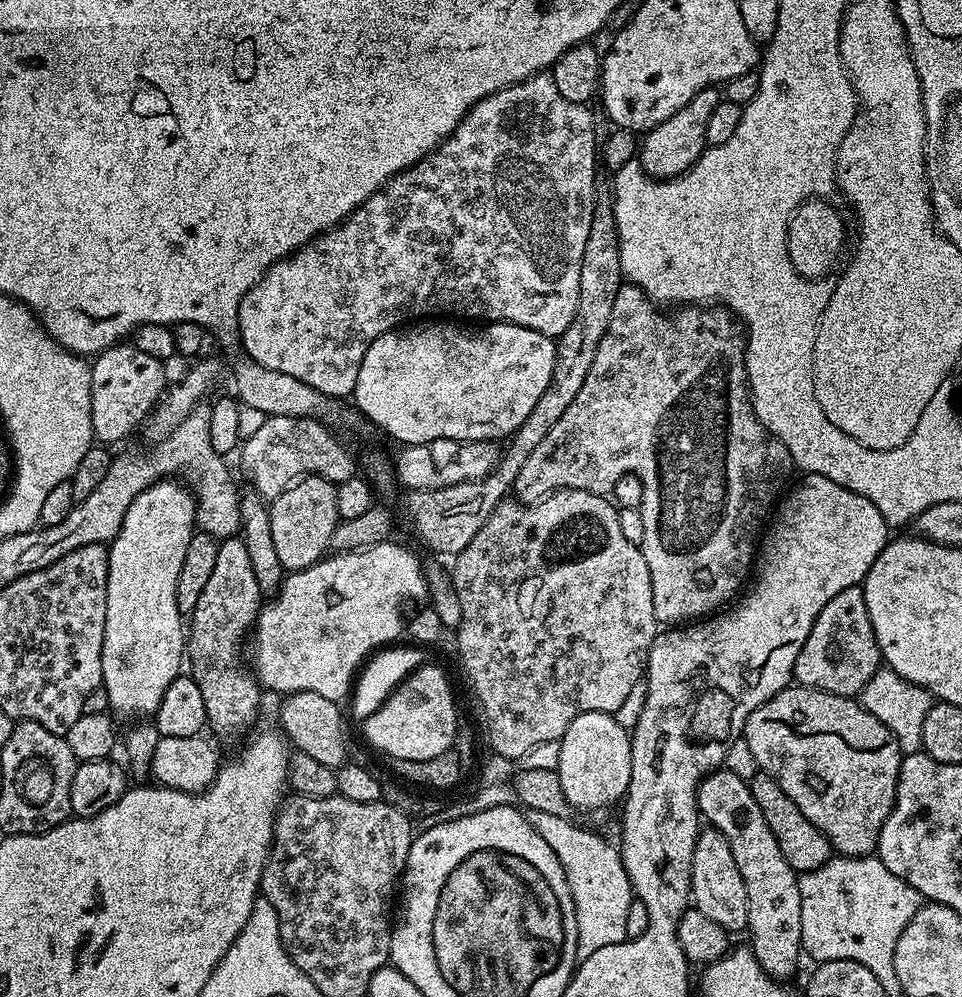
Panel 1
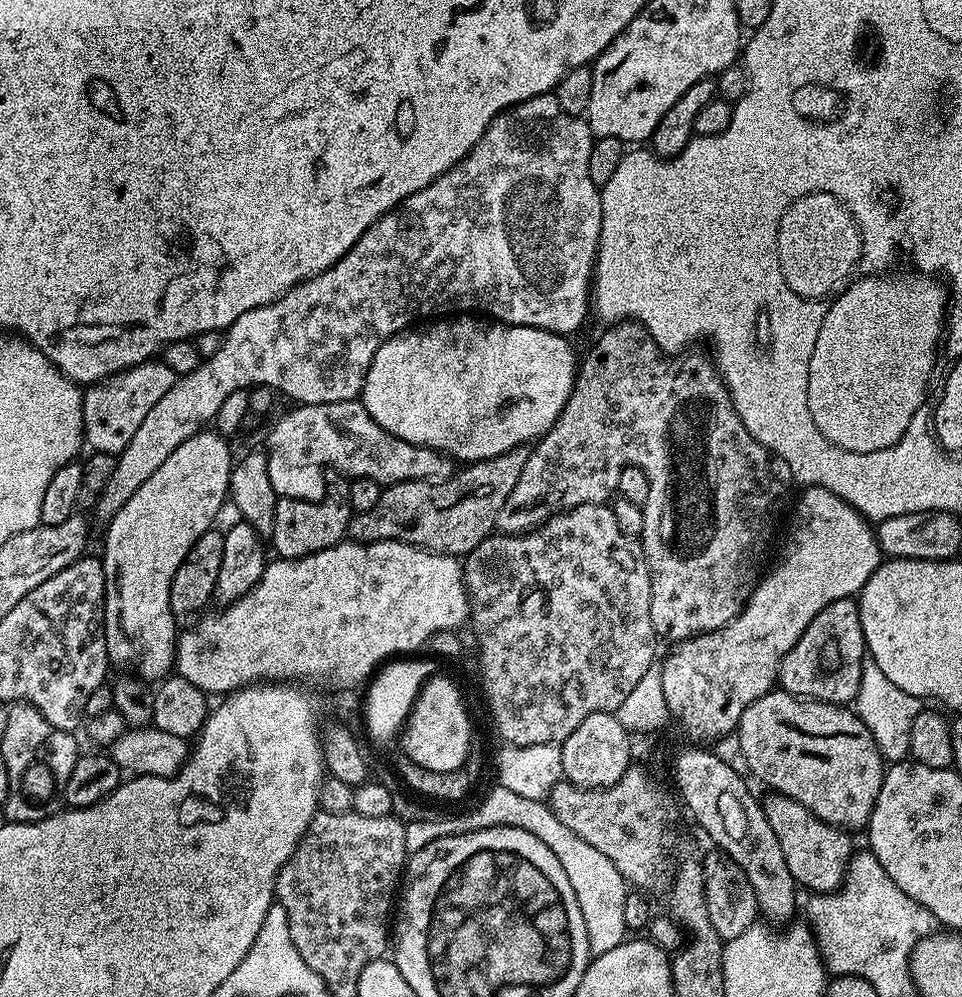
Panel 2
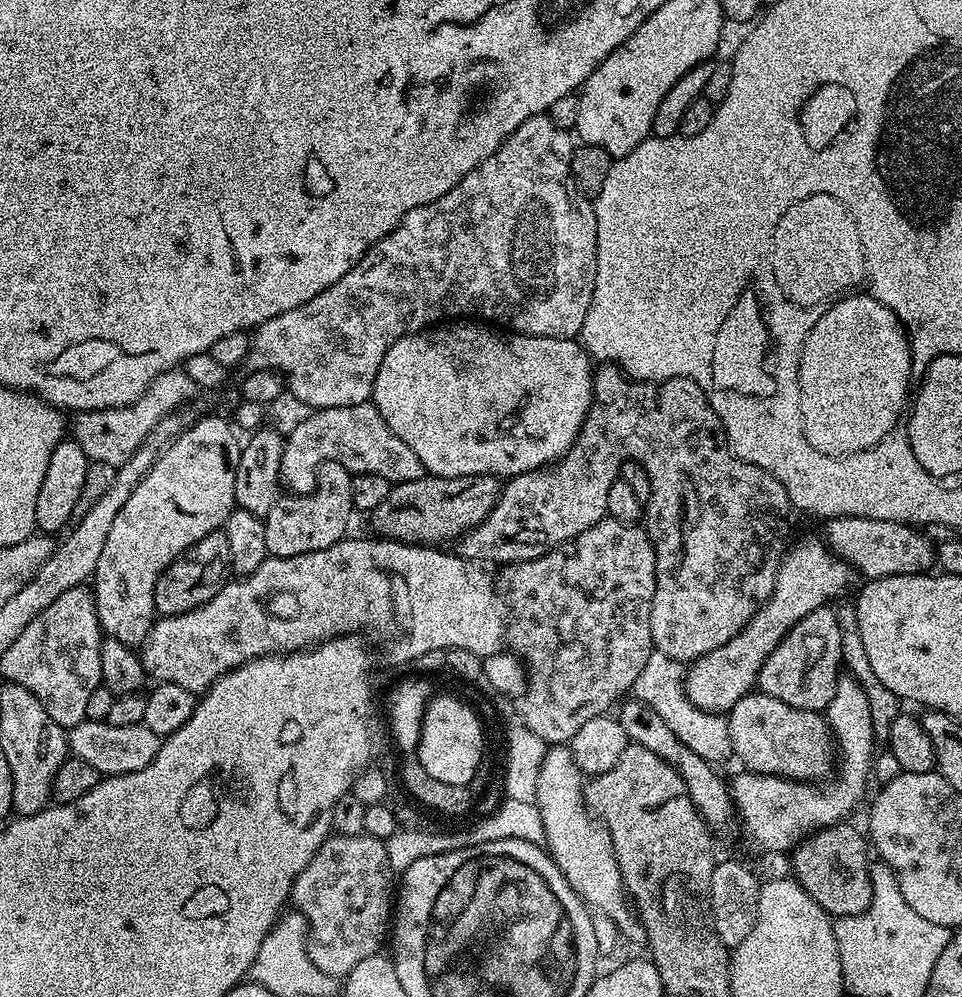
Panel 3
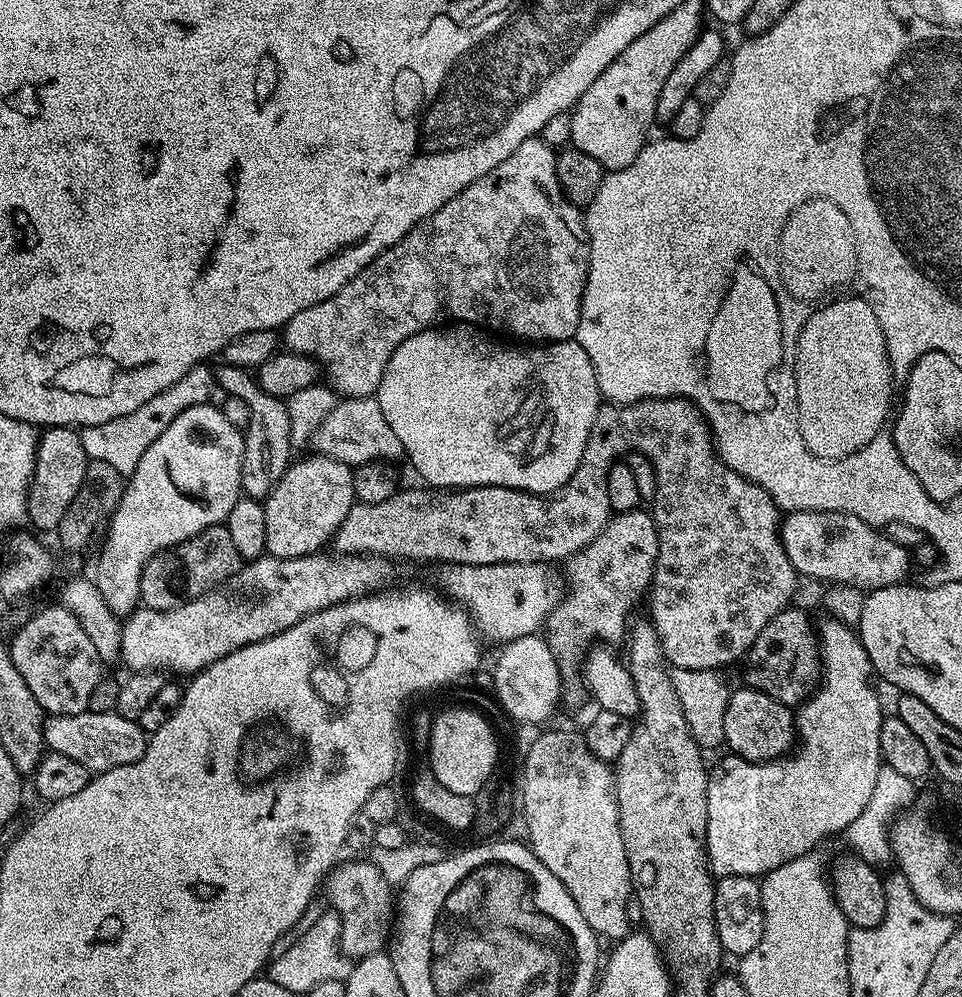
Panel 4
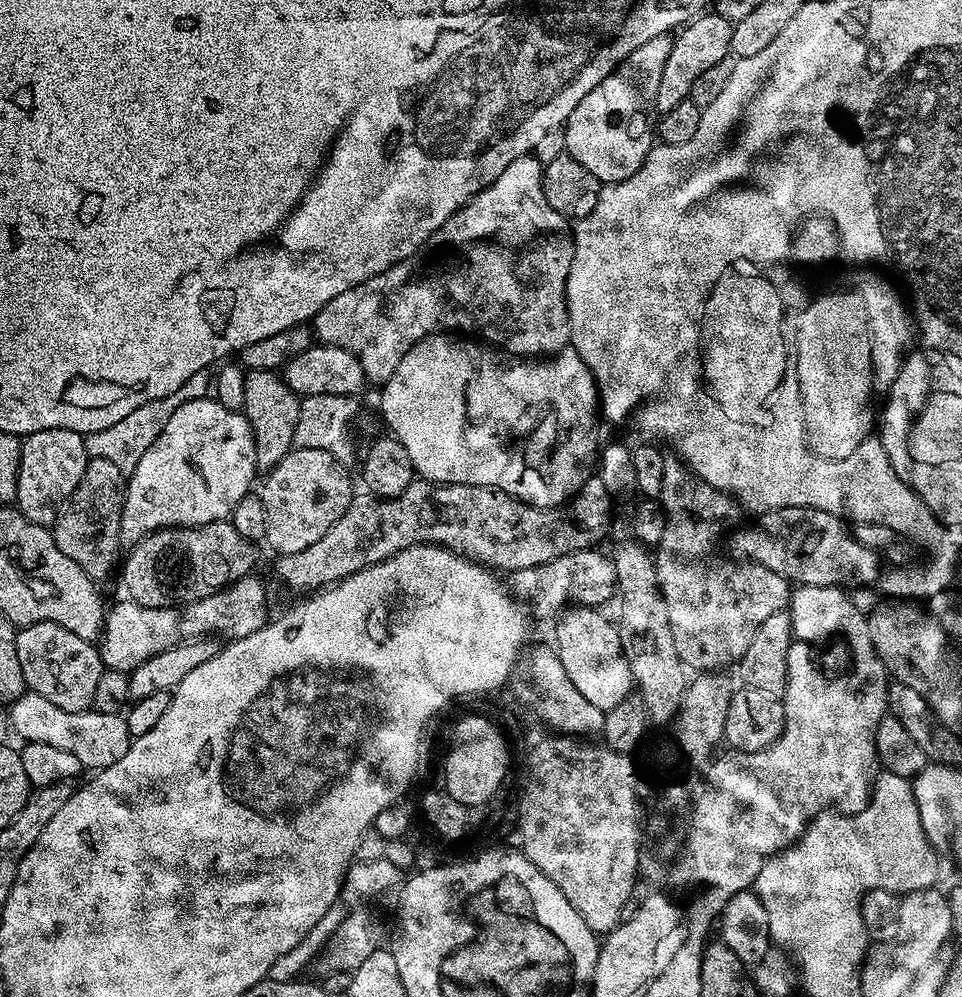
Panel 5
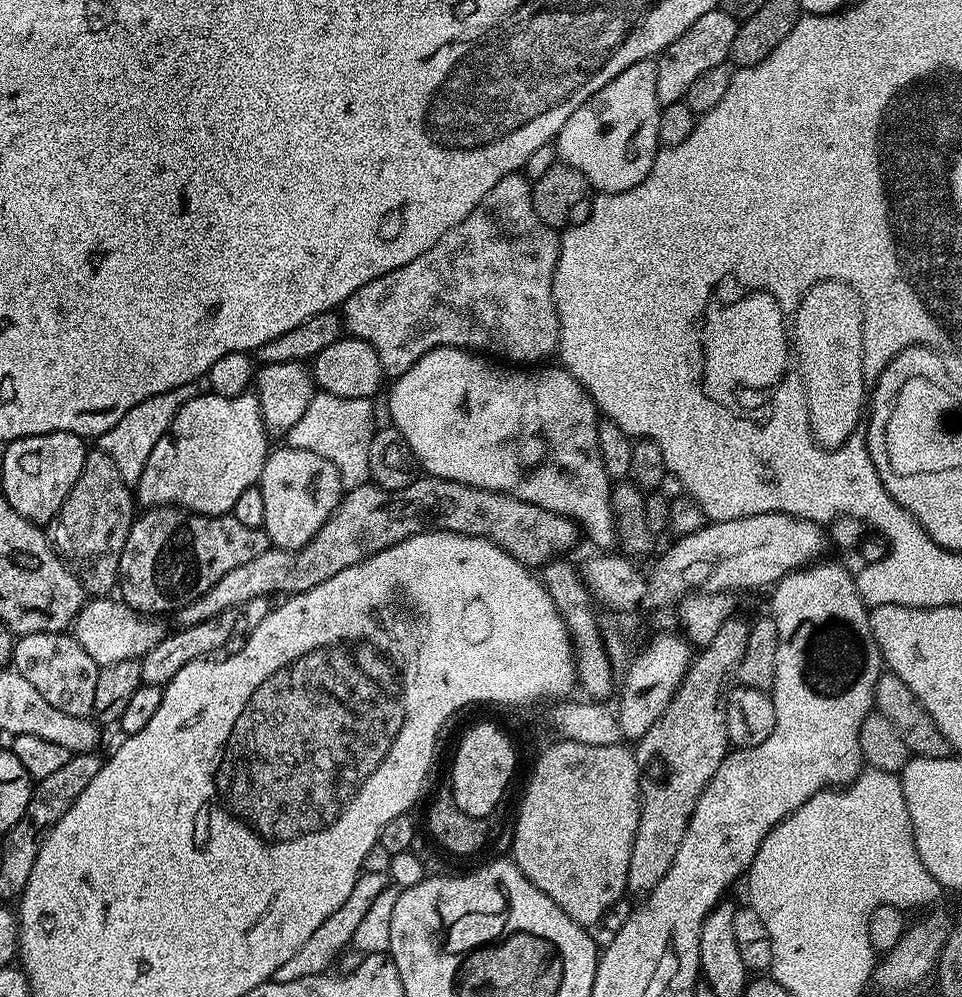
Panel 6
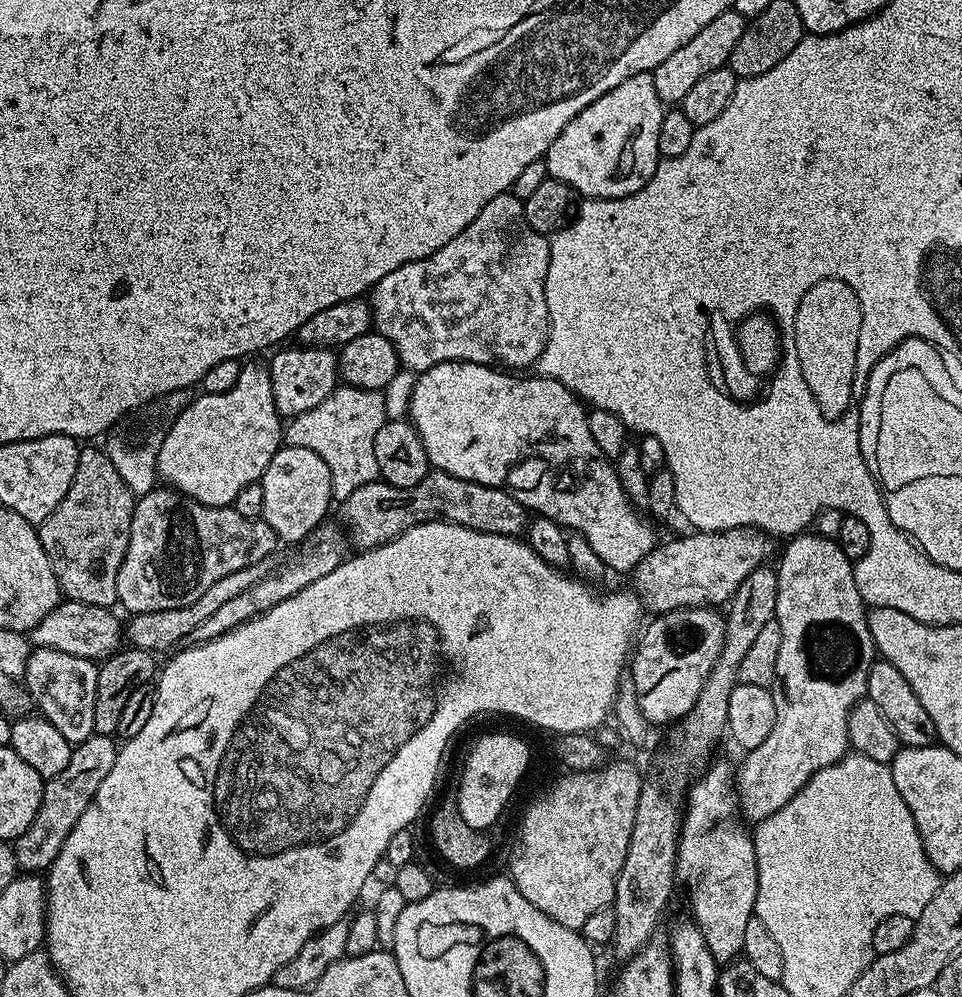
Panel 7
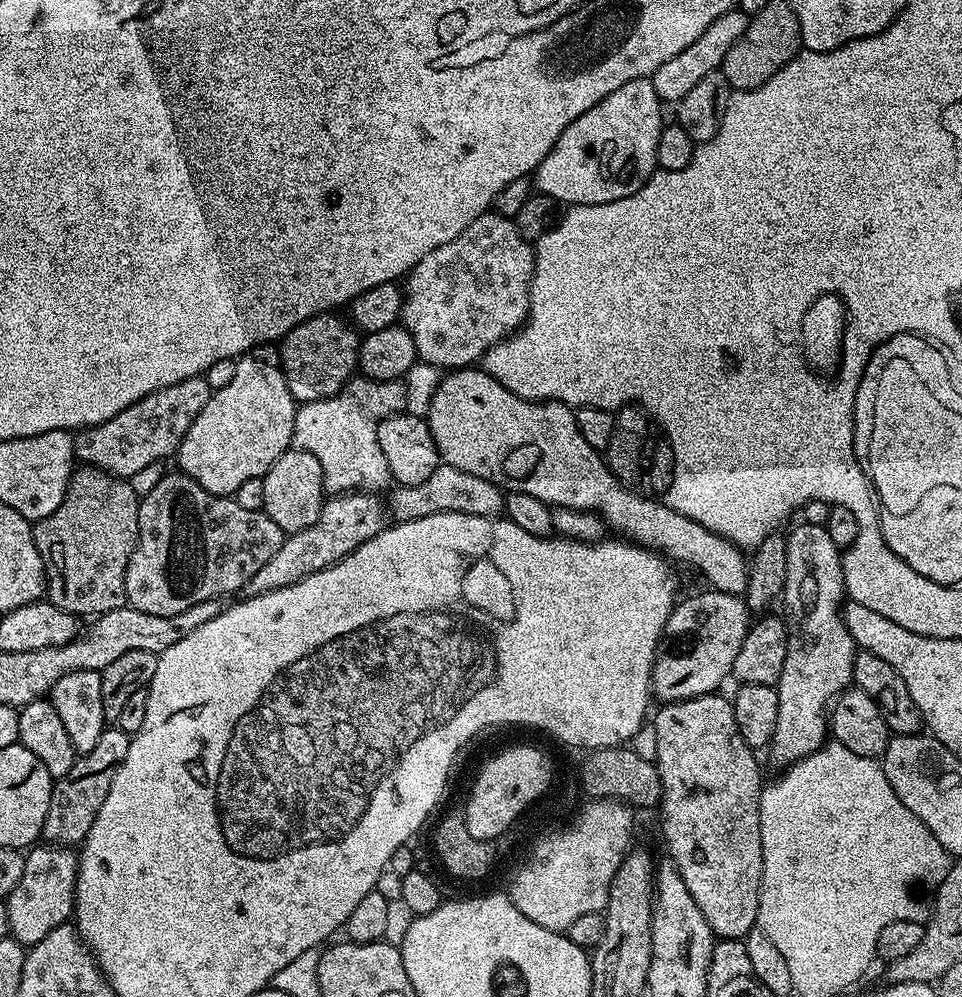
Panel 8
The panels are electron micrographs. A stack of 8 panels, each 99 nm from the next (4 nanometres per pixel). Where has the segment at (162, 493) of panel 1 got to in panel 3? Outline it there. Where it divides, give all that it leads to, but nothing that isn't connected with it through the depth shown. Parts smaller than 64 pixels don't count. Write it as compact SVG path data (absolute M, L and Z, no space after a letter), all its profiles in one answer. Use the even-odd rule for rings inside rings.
M204 416L193 424L191 421L184 431L165 447L168 449L165 452L163 449L157 455L152 469L144 475L142 482L138 482L134 494L126 498L126 506L118 510L118 518L114 518L110 534L106 534L106 546L98 557L94 577L96 613L100 631L104 636L113 636L118 638L118 642L129 646L143 645L157 615L154 606L154 586L160 575L186 549L206 538L206 534L223 529L228 516L236 507L234 474L242 444L239 439L236 441L237 433L233 425L229 421L228 424L220 416Z

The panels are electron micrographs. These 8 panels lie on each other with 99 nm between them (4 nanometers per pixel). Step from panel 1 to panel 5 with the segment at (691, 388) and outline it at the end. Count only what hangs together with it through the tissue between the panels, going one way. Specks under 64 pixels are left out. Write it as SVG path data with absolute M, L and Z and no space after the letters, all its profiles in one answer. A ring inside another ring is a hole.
M665 459L662 494L658 499L664 509L666 530L662 530L660 543L655 545L654 559L660 593L666 602L666 611L670 613L670 630L674 633L678 658L689 669L697 668L695 671L700 674L727 669L727 664L735 665L742 654L746 654L750 642L754 642L754 634L758 634L758 626L762 626L766 618L787 609L794 591L793 585L782 578L782 574L774 574L774 570L768 570L761 564L741 562L736 558L715 560L712 557L716 543L720 539L723 541L741 523L742 509L727 492L698 478L683 460ZM596 474L589 475L565 508L535 508L490 486L433 484L419 478L389 500L363 495L353 495L342 518L318 542L306 546L306 550L298 550L298 554L275 557L276 576L282 583L305 592L331 586L366 566L374 566L419 544L439 544L467 560L511 574L526 570L526 566L542 566L542 562L550 562L577 548L595 545L595 540L604 540L606 536L604 515L609 501Z

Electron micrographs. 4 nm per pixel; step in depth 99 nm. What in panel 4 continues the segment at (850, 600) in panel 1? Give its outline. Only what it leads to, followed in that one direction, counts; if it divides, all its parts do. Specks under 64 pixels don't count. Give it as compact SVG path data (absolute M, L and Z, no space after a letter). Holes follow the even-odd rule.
M797 606L783 608L766 626L762 634L754 638L746 657L744 668L747 687L756 688L762 694L772 696L778 702L799 706L816 691L822 675L822 661L818 632L814 620Z

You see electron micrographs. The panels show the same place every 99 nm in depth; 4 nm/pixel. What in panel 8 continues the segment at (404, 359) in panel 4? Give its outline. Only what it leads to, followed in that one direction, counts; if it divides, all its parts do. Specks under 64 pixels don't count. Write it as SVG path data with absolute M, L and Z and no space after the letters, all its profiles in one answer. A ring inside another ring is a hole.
M476 366L449 371L431 395L426 419L443 463L458 466L458 470L466 470L466 474L478 474L478 478L494 482L501 490L530 494L553 509L572 508L574 511L595 513L611 531L612 528L616 531L613 533L617 537L658 552L669 561L682 560L686 564L693 564L712 583L709 585L715 591L735 596L743 593L748 581L748 570L742 549L725 536L706 530L706 526L694 522L694 518L678 514L667 502L660 501L659 504L656 500L643 500L638 493L631 492L632 488L617 480L609 470L605 457L598 449L582 438L576 413L569 405L560 404L557 400L522 398L506 390L502 382Z

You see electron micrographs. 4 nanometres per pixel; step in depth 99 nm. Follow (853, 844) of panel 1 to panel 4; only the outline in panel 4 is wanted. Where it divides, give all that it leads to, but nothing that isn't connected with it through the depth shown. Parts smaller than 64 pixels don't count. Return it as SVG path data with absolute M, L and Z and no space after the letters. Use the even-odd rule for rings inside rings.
M741 686L729 695L724 719L724 744L732 747L729 749L735 755L757 762L779 760L793 751L797 740L796 718L789 705L747 686Z

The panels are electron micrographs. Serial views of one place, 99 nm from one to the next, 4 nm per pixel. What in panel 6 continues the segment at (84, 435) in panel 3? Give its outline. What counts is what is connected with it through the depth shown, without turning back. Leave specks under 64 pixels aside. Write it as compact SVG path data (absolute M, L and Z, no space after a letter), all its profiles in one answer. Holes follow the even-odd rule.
M197 383L187 384L186 386L176 387L174 390L164 394L154 395L152 399L139 403L133 410L128 410L126 414L115 423L115 426L106 431L100 437L97 437L96 444L104 453L110 455L117 463L118 470L121 471L122 480L134 486L141 477L142 470L145 469L146 461L153 450L154 445L162 434L169 429L170 422L177 416L178 410L186 402L200 394L200 388Z

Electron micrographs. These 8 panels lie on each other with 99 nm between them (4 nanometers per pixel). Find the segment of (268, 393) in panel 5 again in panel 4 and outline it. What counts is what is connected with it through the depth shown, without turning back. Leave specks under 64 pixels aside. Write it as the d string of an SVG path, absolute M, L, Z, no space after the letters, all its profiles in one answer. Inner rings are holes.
M221 363L215 369L215 387L221 393L242 398L250 409L250 422L244 433L244 453L242 454L242 482L240 487L243 495L250 500L263 501L264 497L278 486L278 482L286 474L288 465L294 459L294 445L290 438L290 414L285 401L274 394L266 394L257 382L255 375L246 369L239 369L228 363Z

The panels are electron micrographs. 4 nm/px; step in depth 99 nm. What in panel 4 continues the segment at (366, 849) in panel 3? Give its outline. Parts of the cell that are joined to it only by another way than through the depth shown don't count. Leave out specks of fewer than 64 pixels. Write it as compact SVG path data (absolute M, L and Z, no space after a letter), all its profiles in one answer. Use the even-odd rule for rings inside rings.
M371 859L348 860L337 863L336 867L328 873L322 884L322 892L328 895L331 911L338 914L340 919L340 948L345 956L351 956L353 961L365 960L375 952L385 951L390 937L394 932L394 888L388 879L378 870Z

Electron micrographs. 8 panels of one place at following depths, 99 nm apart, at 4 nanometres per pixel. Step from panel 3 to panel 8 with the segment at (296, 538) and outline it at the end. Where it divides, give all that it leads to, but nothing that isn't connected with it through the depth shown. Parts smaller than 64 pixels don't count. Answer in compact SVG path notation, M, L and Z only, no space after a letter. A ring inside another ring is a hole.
M291 447L281 454L274 466L270 466L262 479L266 486L266 502L262 510L270 519L278 522L285 534L306 530L306 526L314 526L326 499L322 466L318 466L318 458L314 458L314 454L306 454Z

